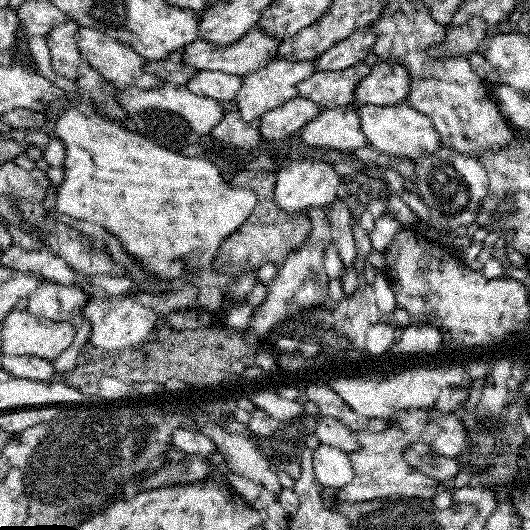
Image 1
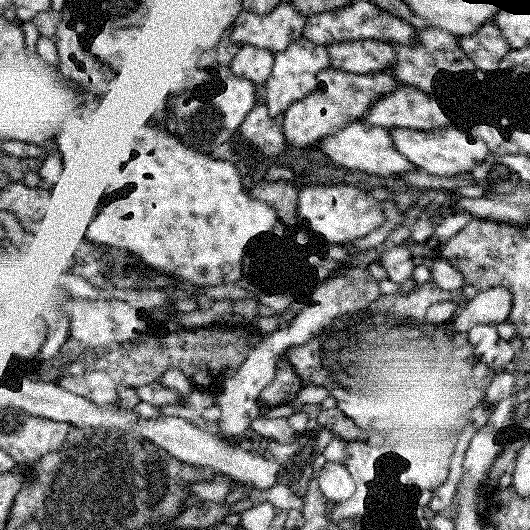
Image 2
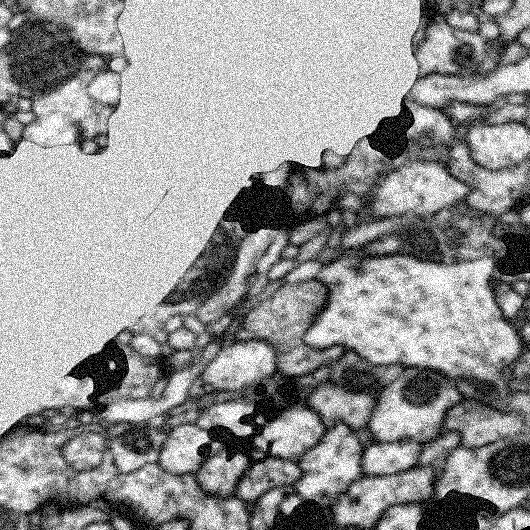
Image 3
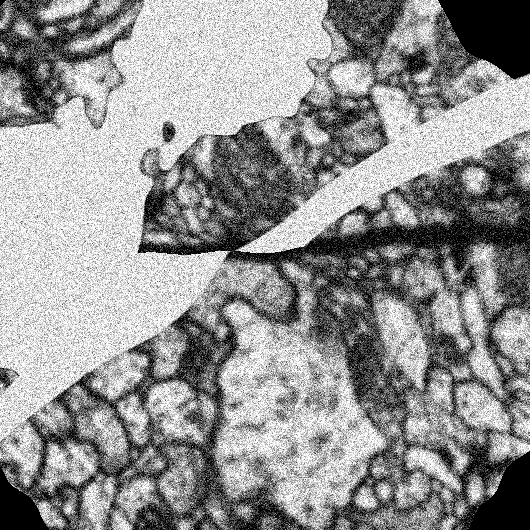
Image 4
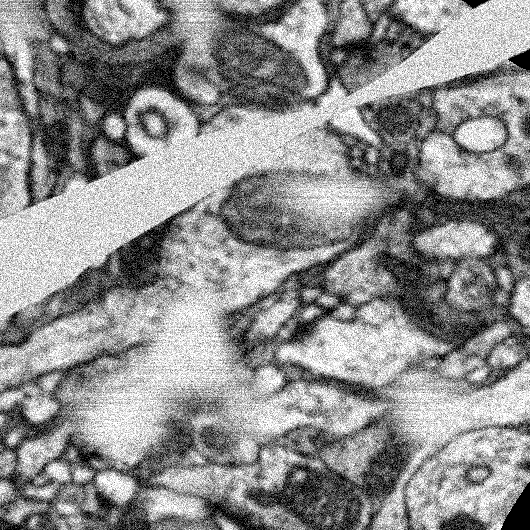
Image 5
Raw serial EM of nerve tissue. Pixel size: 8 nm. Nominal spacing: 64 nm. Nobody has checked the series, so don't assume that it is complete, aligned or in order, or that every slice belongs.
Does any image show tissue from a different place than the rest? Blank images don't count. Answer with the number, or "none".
5

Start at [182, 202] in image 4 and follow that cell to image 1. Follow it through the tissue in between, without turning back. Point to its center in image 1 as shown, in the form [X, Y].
[340, 216]

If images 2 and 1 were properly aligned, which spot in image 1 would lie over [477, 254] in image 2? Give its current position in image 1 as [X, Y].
[406, 274]

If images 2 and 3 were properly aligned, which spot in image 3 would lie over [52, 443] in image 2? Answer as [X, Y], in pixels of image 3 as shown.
[421, 50]

